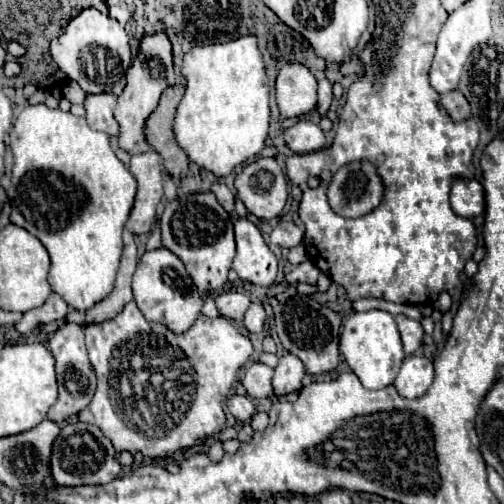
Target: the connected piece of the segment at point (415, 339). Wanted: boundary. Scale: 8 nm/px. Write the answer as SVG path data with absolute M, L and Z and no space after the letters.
M396 315L396 325L398 325L400 337L402 337L406 355L412 355L422 345L422 337L424 337L424 329L422 329L420 321L414 321L404 315Z

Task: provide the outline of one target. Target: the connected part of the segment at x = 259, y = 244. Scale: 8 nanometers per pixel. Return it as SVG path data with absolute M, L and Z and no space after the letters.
M234 219L236 257L232 269L242 281L270 287L278 275L278 259L266 245L260 229L248 219Z

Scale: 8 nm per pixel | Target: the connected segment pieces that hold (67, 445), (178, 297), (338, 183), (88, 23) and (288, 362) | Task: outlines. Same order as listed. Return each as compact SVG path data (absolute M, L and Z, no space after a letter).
M88 423L64 425L54 439L50 455L50 473L58 485L106 485L120 473L116 449L104 433Z
M166 247L146 251L140 257L136 273L132 277L132 291L138 309L144 313L144 317L148 317L148 321L164 321L164 325L168 325L168 329L174 333L188 331L202 309L202 293L190 279L184 263Z
M354 161L336 171L328 187L330 207L342 217L360 217L380 203L384 185L376 167L368 161Z
M92 7L84 9L68 23L66 31L52 41L50 53L58 69L76 81L86 93L120 95L126 83L126 71L132 61L124 27L120 27L116 19L110 19Z
M284 353L274 369L274 381L272 381L274 393L284 395L298 391L302 387L302 379L304 379L302 361L292 353Z

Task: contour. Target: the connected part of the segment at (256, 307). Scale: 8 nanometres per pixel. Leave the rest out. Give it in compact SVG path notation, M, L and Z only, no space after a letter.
M252 303L244 315L244 327L250 333L262 333L264 327L264 319L266 319L266 311L260 303Z

